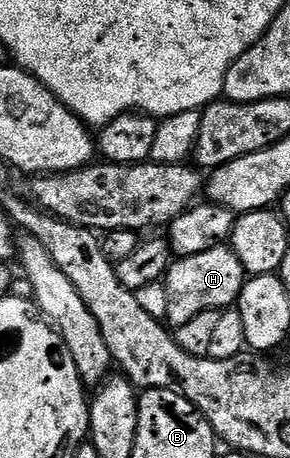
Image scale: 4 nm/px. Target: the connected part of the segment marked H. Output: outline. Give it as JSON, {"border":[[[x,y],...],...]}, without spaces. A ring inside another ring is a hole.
{"border":[[[229,245],[208,248],[208,252],[200,252],[196,256],[175,257],[164,279],[168,292],[165,325],[177,328],[180,324],[188,324],[188,320],[193,320],[195,316],[200,316],[200,312],[231,309],[237,303],[247,277],[246,269],[242,267],[240,260],[236,260]]]}

